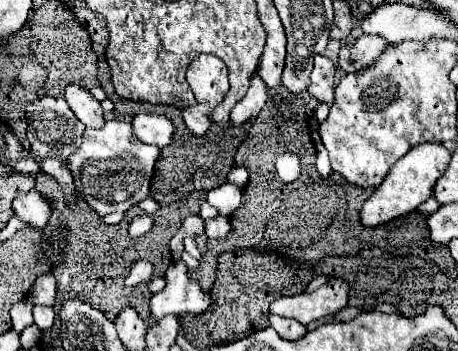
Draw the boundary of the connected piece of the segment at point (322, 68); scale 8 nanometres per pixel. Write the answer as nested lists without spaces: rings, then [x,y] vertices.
[[[317,54],[315,56],[315,68],[311,74],[311,86],[309,86],[309,94],[315,96],[319,102],[333,102],[333,92],[335,92],[335,64]]]

